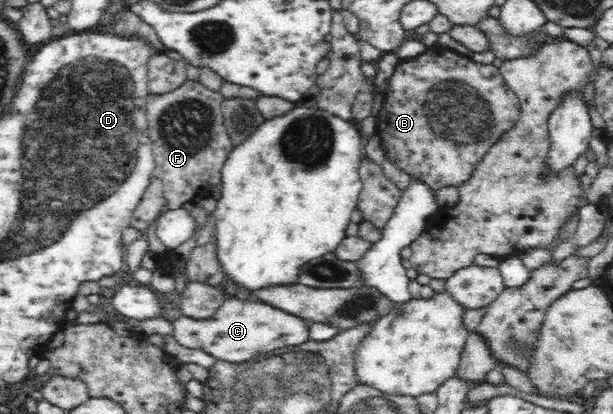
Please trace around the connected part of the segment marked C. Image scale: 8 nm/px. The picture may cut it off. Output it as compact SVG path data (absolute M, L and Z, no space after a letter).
M229 298L210 319L192 319L186 316L173 320L171 337L186 348L202 348L224 362L250 362L262 354L274 353L288 346L301 346L311 339L308 322L298 316L264 303L250 303Z

